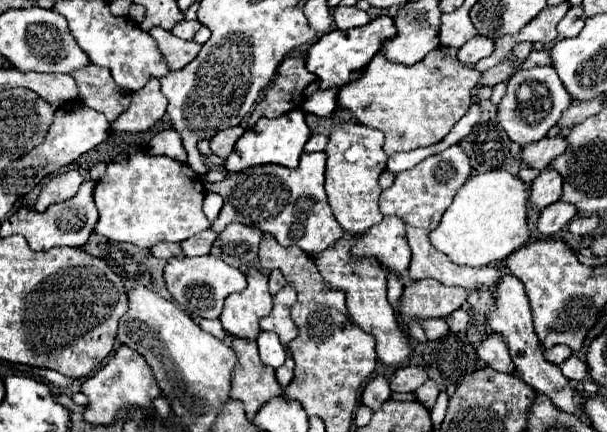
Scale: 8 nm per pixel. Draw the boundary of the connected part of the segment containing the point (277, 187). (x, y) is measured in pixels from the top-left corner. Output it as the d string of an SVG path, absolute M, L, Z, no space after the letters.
M304 152L300 166L286 170L286 166L266 164L254 166L238 174L228 174L222 182L206 182L208 192L216 192L224 198L224 208L218 220L212 224L216 232L222 232L230 222L254 226L272 234L280 244L314 244L314 248L326 250L342 238L344 230L336 222L324 192L324 152Z

